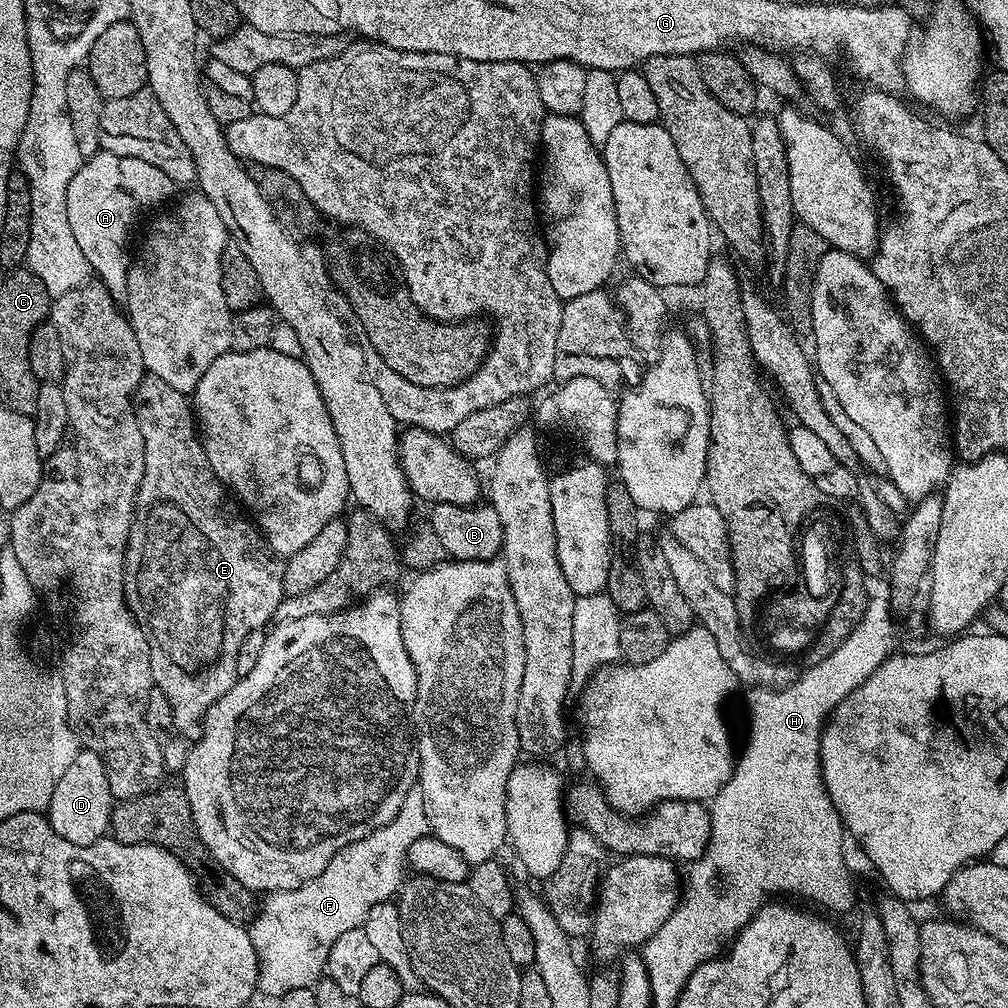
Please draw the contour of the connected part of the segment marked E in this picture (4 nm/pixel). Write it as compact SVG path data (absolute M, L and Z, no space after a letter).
M146 374L138 382L136 387L136 392L132 396L132 407L136 413L136 421L138 426L142 430L142 442L144 443L144 473L142 474L142 482L138 486L138 494L136 495L136 509L132 515L132 525L130 526L130 538L128 539L128 545L126 546L126 554L124 555L124 597L128 603L128 609L132 611L132 617L139 622L140 627L144 629L144 633L148 636L148 645L150 646L150 670L152 671L152 683L154 685L155 691L160 692L164 695L164 700L168 703L168 712L172 715L172 724L177 733L185 741L195 742L199 740L201 731L204 726L204 719L206 714L210 710L210 706L214 706L214 702L218 702L218 698L222 698L222 694L226 694L226 690L230 690L237 682L237 677L235 674L235 662L238 661L238 648L242 643L242 640L246 638L246 634L249 634L252 630L263 629L267 620L271 621L275 617L278 606L280 605L281 600L284 599L284 583L282 582L282 576L284 574L284 566L281 560L281 557L275 555L271 548L264 543L264 538L260 534L259 528L256 527L255 523L243 511L236 512L237 505L231 504L228 501L228 496L230 497L229 489L224 485L224 483L217 478L214 474L214 470L210 470L210 462L206 458L204 453L204 442L201 436L201 433L198 431L198 421L194 415L193 405L190 403L189 397L183 392L174 390L174 386L170 386L167 382L162 382L162 378L153 376L151 374Z

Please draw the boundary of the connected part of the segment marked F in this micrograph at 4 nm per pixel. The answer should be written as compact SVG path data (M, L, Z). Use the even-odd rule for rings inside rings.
M414 790L406 794L406 802L402 802L398 814L389 824L366 834L366 838L338 850L338 854L330 858L326 870L322 870L318 878L294 890L267 893L248 928L248 937L252 939L254 954L258 958L259 991L265 992L269 998L275 998L286 994L286 990L312 988L316 981L325 975L330 946L334 946L334 942L338 942L338 938L341 934L346 934L346 930L361 927L366 914L374 906L391 901L397 895L398 889L406 879L408 848L414 846L418 838L429 835L429 832L426 806L422 806L422 794Z

